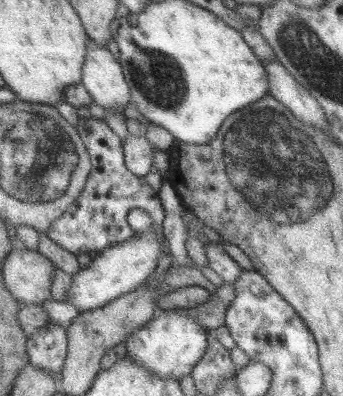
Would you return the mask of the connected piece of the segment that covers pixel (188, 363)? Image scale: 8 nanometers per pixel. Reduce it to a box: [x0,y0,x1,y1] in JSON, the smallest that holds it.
[127,307,210,379]

